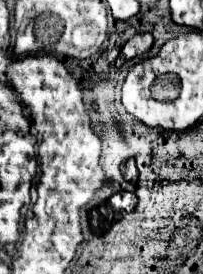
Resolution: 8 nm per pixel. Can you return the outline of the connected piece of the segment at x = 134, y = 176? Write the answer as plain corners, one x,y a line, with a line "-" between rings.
129,158
122,167
124,179
128,182
136,183
139,179
138,170
136,168
135,159

